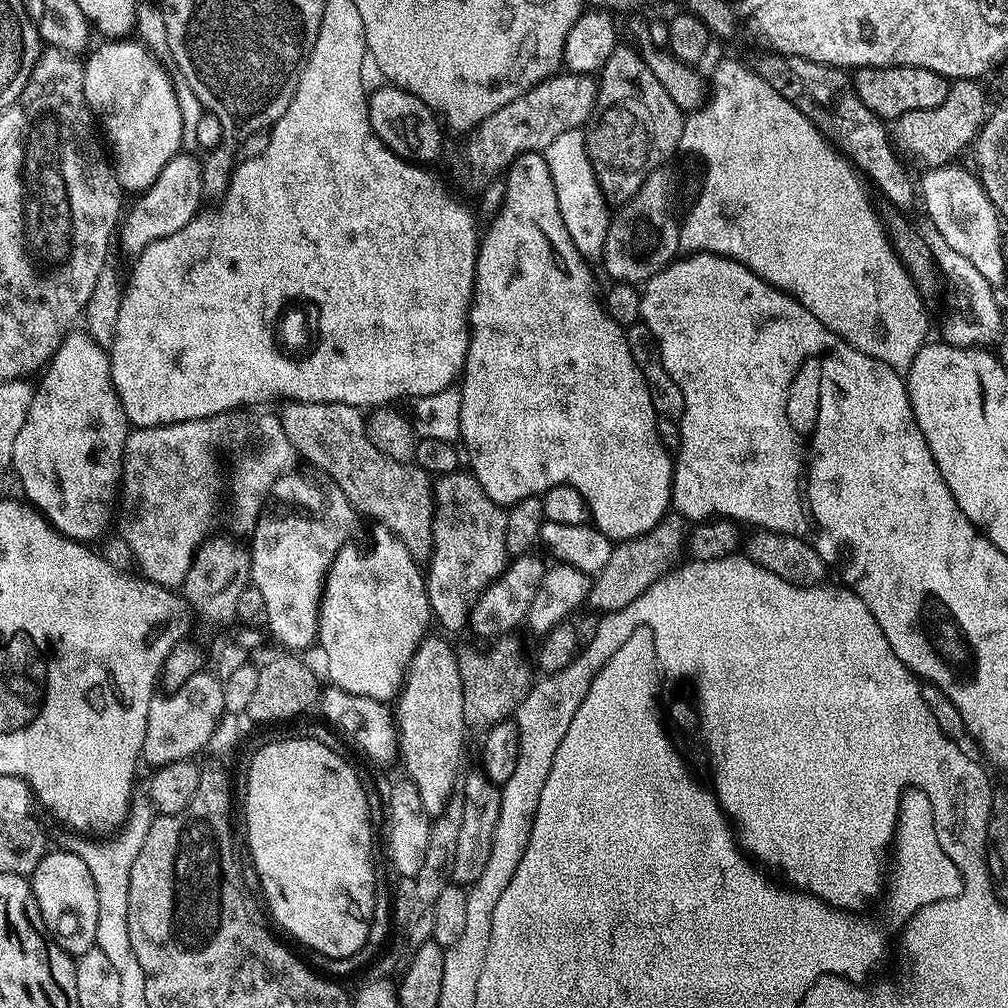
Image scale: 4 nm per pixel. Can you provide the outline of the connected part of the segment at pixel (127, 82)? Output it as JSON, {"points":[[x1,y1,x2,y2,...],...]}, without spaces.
{"points":[[112,38,104,42,101,48,94,48,87,53,84,60,86,102,92,107,93,117,98,121,106,137,106,144,114,161,116,180,120,183,121,189,125,193,139,194,154,183,158,174,162,174,165,166,175,158,177,152,181,151,184,142,183,122,179,110,177,85,172,84,167,70,160,65,163,64,161,57,153,53,151,48,145,46,139,39]]}

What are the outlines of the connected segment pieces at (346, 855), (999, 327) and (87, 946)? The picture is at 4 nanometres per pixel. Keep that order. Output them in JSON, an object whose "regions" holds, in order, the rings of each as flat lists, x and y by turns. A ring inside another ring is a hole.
{"regions":[[[297,738,294,740,284,740,274,743,268,743,258,749,257,752,251,753,248,763,249,782,246,786,246,792,242,797,242,803,244,803,244,824,248,827,248,848,252,851,252,864,256,867,256,872,260,875,260,888,264,891,264,900,268,903,268,908,272,911,272,916,297,940,300,944,305,944,308,948,313,948,316,952,321,952,319,955,324,958,339,958,342,956,349,956,354,954,368,941,368,931,372,925,372,915,374,914,374,894,378,887,378,881,376,881,376,868,372,865,372,820,368,817,368,796,364,793,364,784,356,777,356,772,339,756,339,751,336,748,327,748,322,744,311,738]],[[936,228,927,229,926,239,934,254,934,262,944,277,947,295,952,295,952,304,956,307,949,310,948,317,944,320,943,343,953,344,955,348,995,345,1005,331,1004,320,1000,317,1000,304,996,301,997,289,986,278,982,278,981,272,967,258,962,258,958,250,952,249]],[[45,851,42,862,33,870,30,883,38,902,44,928,53,942,73,958,86,954,96,943,98,930,98,890,94,890,94,878,90,878,90,866,82,862,77,852]]]}

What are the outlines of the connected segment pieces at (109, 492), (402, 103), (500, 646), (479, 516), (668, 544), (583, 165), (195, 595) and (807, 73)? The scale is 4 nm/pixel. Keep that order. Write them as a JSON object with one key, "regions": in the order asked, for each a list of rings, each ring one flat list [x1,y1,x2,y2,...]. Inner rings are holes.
{"regions":[[[73,330,58,346,58,350,52,355,39,377,40,385,35,385,32,393,32,401,26,414,26,422,22,422,22,430,18,430,18,438,14,438,14,454,12,455,11,471,14,476,20,479,20,484,24,487,23,499,32,507,36,508,50,523,55,526,66,538,81,542,93,542,108,528,108,523,114,520,114,505,118,500,118,493,122,488,124,479,124,447,128,441,130,425,126,414,122,410,122,402,116,393,116,387,112,381,112,361,109,353,96,339,88,335,84,330]],[[387,82,381,88,371,89,368,96,368,124,374,134,394,154,404,160,413,161,421,166,431,165,431,160,440,156,444,148,444,136,441,121,429,104,422,102,414,94],[441,132,441,133,440,133]],[[509,634,487,645,488,652,460,652,460,677,464,691,464,722,469,729,487,730,509,719,534,683,520,657,520,644]],[[457,470,445,476,435,477,432,487,432,500,435,504,432,518,431,553,426,560,424,590,428,595,428,606,435,623,445,628,443,631,456,632,468,623,468,614,480,593,504,571,510,557,506,550,507,511,495,504,482,490,475,476,468,470]],[[669,510,658,522,658,526,646,530,646,534,642,534,638,538,619,541,613,547,606,566,591,581,586,601,587,607,592,607,593,609,589,609,593,613,603,614,617,612,630,606,630,602,634,602,634,598,638,598,643,592,650,590,650,586,654,586,654,582,658,582,673,571,674,565,681,559,681,557,679,558,680,552,682,556,685,544,686,521,675,510]],[[575,128,566,130,566,134,558,134,558,138,550,142,547,151,550,153,548,165,550,178,554,178,554,194,558,194,558,210,562,210,562,222,566,222,570,238,575,240,576,248,586,258,603,257,604,243,610,234,610,208,588,161,588,152,584,149,584,132]],[[212,534,197,548,190,570,182,585,182,595,197,617,212,624,228,624,236,620,238,594,249,587,252,574,252,553,228,536]],[[765,51,764,56,760,56,754,63,754,70,761,76,767,84,774,86,786,102,790,102,819,130,823,136,832,141,833,145,867,178,876,184,882,192,881,197,891,202,896,208,908,210,916,200,918,200,918,188,914,180,911,180,905,161,899,156,895,145,890,137,890,128,885,121,876,115,862,98,858,98,853,77,843,68,832,68,829,64,822,62,810,62,810,58,798,58,797,56,787,56,781,52]]]}

